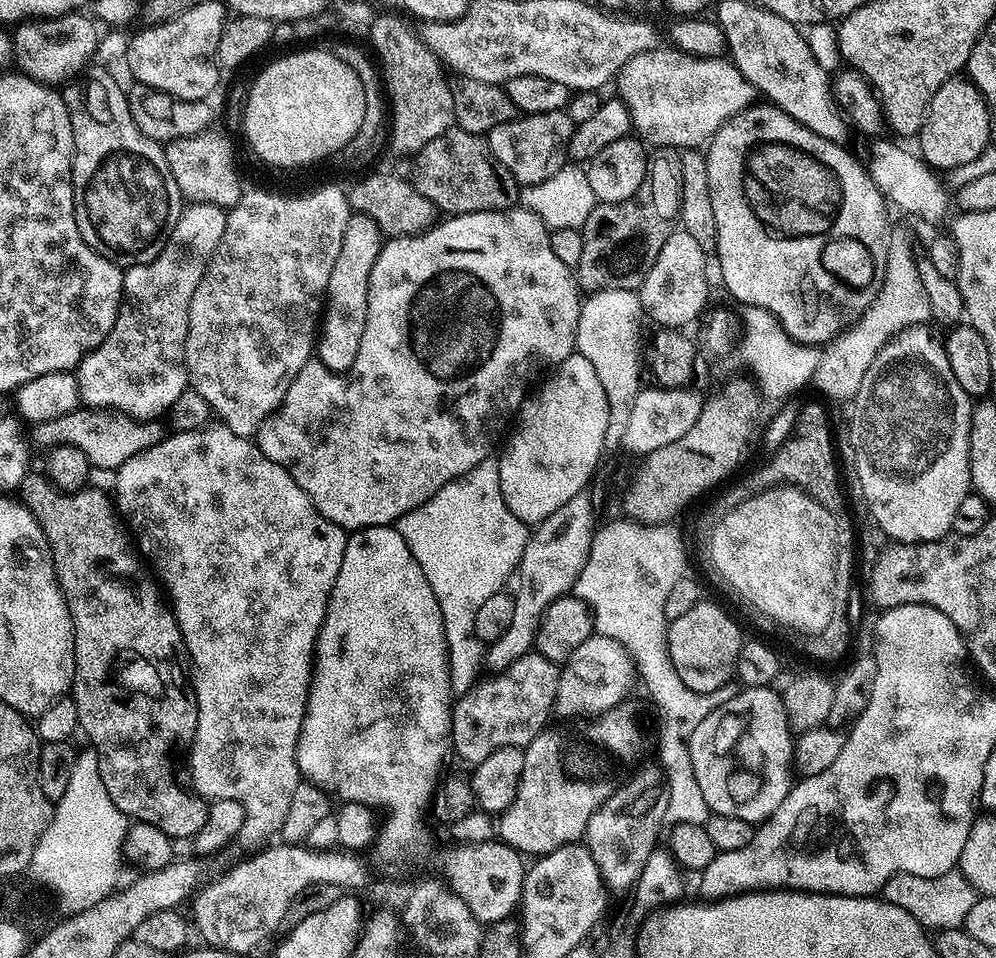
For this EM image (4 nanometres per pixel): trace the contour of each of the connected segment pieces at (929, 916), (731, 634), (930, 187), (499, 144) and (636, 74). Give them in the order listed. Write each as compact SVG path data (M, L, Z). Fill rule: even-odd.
M958 870L939 875L938 878L922 878L920 875L898 872L887 880L882 889L883 899L906 910L924 929L941 932L961 927L978 899L978 893L964 874Z
M701 602L694 610L686 610L682 618L671 621L668 628L670 658L678 677L690 691L712 693L724 684L733 683L732 667L740 653L740 644L736 640L740 628L718 605Z
M876 140L872 144L872 153L869 154L868 160L866 159L868 173L893 209L901 208L902 211L909 212L912 216L921 216L924 220L940 220L948 212L949 189L945 181L941 177L940 181L936 177L939 175L929 168L913 149L912 152L900 144Z
M567 111L525 115L502 126L494 126L494 130L486 133L486 139L494 158L510 170L517 184L533 185L546 182L569 163L568 147L573 127Z
M656 46L651 52L640 53L630 58L618 75L618 83L620 82L618 96L632 114L635 131L644 132L643 139L649 145L677 150L696 150L707 145L712 135L727 120L753 107L757 103L758 93L755 86L737 70L731 59L719 56L707 58L689 56L687 52L681 52L675 46L667 47Z

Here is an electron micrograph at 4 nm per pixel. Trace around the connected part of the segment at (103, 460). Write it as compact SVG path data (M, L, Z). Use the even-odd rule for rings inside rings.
M81 406L70 414L62 414L62 418L54 418L50 422L42 422L31 429L30 436L44 450L57 448L59 444L75 446L86 454L89 465L93 469L109 468L115 470L123 466L134 454L142 454L142 450L150 450L166 435L159 419L136 419L126 412L115 412L112 408L90 408Z

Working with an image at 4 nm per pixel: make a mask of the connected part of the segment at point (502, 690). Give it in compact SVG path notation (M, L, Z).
M533 650L505 672L459 697L452 708L451 751L457 752L468 766L475 766L503 748L528 748L539 732L549 727L548 715L553 715L556 706L560 670L557 661L547 660Z

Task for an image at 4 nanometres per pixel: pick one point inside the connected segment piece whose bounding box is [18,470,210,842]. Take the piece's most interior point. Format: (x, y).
(128, 692)

